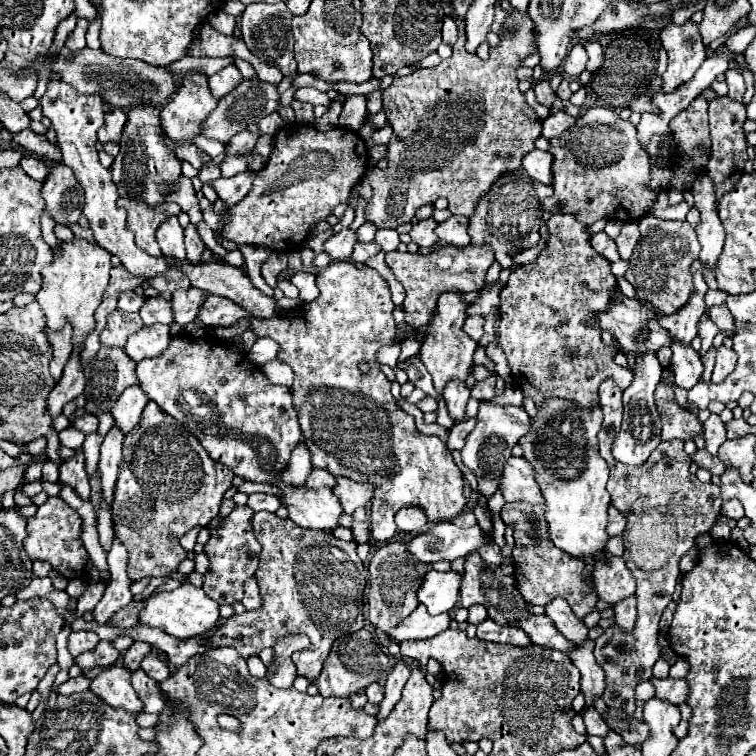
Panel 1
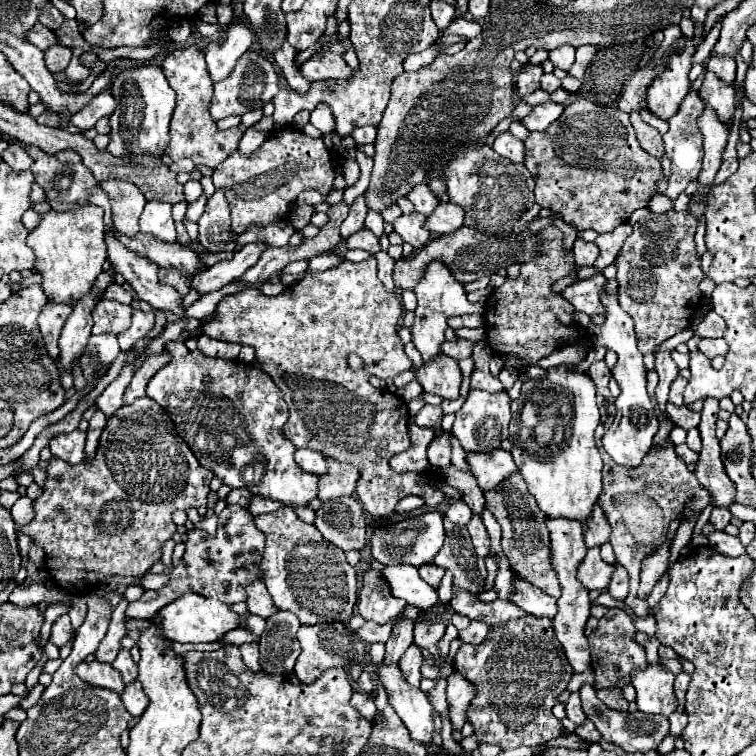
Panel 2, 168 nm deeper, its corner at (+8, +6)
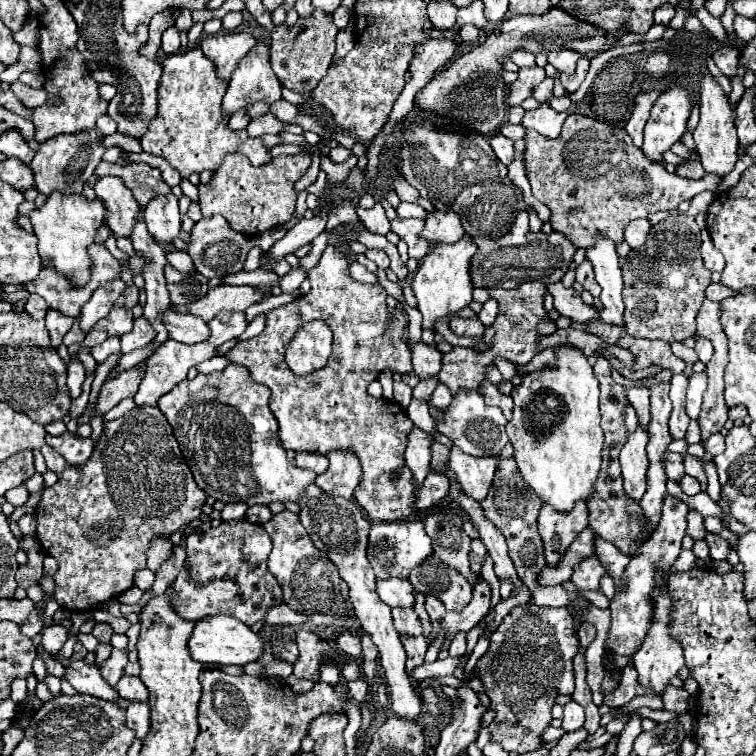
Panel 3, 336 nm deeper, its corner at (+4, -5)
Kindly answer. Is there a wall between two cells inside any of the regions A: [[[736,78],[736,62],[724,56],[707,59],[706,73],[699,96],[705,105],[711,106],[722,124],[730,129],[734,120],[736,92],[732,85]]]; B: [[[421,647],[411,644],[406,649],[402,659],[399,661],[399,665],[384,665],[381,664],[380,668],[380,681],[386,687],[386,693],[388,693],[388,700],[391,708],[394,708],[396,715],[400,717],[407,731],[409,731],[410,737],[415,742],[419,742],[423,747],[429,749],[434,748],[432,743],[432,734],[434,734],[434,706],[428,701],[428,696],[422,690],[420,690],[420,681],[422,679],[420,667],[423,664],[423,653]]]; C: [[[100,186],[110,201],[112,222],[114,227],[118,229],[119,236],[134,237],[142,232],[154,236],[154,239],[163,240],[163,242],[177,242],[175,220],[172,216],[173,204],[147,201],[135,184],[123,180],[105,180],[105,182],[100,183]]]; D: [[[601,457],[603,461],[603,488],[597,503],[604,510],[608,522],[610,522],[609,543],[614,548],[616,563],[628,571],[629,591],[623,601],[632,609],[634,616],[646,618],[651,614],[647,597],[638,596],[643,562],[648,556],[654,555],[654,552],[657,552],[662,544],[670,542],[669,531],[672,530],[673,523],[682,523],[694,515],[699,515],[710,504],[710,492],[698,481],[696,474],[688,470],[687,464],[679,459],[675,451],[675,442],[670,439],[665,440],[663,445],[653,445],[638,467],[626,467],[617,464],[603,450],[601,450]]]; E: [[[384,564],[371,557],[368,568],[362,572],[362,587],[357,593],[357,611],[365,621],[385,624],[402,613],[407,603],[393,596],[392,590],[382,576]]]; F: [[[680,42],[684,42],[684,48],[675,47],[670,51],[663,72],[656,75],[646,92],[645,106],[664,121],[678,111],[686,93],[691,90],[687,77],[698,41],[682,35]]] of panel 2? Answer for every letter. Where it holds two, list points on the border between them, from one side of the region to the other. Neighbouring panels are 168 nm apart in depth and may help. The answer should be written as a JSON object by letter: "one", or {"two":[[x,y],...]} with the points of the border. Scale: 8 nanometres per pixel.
{"A":{"two":[[706,71],[711,71],[723,83],[731,85]]},"B":{"two":[[399,665],[398,669],[401,672],[402,678],[411,686],[418,688]]},"C":{"two":[[147,201],[138,218],[138,229],[140,231]]},"D":"one","E":"one","F":"one"}

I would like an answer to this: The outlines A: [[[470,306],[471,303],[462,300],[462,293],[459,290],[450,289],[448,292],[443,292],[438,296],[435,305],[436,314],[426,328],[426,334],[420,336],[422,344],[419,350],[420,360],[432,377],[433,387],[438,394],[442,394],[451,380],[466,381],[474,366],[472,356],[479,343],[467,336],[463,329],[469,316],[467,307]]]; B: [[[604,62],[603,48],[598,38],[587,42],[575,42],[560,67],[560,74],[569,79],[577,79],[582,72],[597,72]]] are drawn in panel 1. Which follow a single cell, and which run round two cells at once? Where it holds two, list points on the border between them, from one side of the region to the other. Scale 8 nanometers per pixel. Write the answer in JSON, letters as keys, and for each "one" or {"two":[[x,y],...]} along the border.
{"A":"one","B":{"two":[[584,42],[587,55],[586,70]]}}

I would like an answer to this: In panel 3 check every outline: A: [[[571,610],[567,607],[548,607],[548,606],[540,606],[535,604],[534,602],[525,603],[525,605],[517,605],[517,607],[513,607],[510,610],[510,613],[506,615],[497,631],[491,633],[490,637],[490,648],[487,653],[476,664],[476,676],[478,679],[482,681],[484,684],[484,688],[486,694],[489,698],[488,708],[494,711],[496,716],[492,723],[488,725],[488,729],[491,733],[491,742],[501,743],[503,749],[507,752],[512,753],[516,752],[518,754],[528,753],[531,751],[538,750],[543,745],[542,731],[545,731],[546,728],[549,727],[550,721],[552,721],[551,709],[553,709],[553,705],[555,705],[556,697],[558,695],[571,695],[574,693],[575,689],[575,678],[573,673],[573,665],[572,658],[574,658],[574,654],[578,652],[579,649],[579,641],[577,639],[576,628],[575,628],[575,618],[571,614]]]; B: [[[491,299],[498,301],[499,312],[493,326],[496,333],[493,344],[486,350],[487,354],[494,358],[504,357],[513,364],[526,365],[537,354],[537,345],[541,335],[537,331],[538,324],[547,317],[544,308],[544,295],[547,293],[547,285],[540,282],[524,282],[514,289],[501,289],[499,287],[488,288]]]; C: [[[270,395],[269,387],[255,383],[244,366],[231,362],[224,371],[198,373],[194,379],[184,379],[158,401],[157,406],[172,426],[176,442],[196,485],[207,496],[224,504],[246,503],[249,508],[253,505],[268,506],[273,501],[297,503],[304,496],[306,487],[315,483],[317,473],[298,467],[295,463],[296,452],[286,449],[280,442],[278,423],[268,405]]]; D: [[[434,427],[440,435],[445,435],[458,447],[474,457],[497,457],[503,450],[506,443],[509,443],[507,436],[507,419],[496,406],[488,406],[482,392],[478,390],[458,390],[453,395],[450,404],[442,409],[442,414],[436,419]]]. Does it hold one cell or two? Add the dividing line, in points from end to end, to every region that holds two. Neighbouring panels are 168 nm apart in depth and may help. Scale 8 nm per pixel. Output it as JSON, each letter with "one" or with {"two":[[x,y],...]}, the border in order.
{"A":"one","B":"one","C":"one","D":"one"}

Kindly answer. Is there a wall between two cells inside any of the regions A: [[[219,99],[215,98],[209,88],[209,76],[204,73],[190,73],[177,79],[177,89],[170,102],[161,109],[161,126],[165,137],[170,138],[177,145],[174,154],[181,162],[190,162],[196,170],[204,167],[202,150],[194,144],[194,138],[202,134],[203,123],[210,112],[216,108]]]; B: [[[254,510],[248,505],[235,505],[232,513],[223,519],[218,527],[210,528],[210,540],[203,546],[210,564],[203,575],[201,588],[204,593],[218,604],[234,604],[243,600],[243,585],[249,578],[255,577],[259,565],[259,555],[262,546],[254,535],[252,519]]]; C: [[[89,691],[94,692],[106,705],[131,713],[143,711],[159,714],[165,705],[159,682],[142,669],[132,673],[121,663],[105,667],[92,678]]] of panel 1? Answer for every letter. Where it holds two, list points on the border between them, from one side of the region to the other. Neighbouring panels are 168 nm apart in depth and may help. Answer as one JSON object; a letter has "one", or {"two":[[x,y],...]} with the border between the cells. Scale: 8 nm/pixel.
{"A":"one","B":"one","C":{"two":[[132,673],[130,684],[140,699],[143,710]]}}

